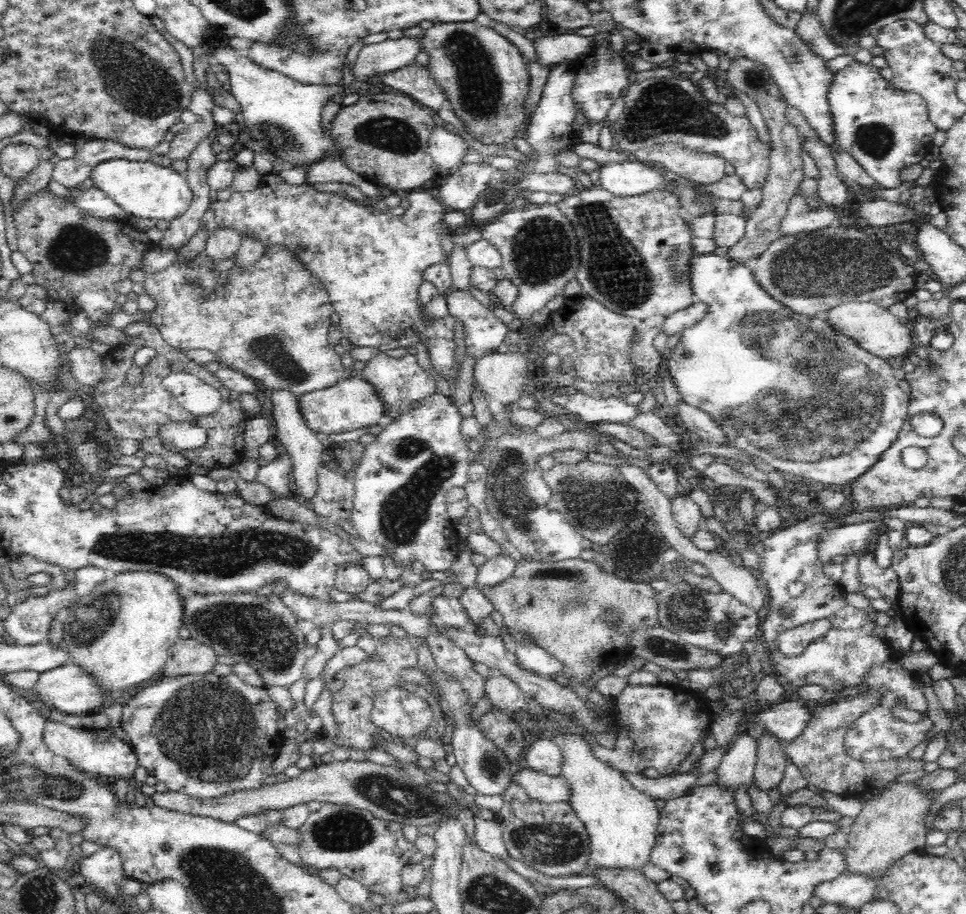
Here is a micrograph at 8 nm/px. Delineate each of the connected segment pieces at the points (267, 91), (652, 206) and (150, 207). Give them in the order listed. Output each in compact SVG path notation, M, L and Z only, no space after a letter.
M230 45L216 48L213 52L212 60L215 61L215 63L220 63L224 66L225 71L229 75L229 82L230 82L230 90L231 93L236 97L236 100L240 103L241 110L240 114L238 115L238 119L241 122L241 125L244 130L246 130L246 134L249 135L240 135L240 136L248 136L248 137L241 137L241 138L250 138L250 141L247 142L247 144L250 146L250 150L253 151L260 151L267 152L269 154L272 154L274 157L276 157L276 161L281 163L284 168L295 168L298 169L300 166L308 166L309 168L313 165L322 163L326 158L330 159L336 159L336 161L342 161L344 159L344 147L342 146L342 143L336 141L336 137L332 135L332 131L330 130L331 125L326 125L324 127L324 123L322 123L322 110L324 110L324 106L326 106L327 102L332 101L333 97L338 94L340 94L340 90L342 90L342 86L338 82L332 83L329 85L305 85L304 83L298 82L297 80L292 80L292 78L288 78L287 76L284 76L284 74L280 74L280 72L276 72L275 70L265 69L263 66L258 66L254 64L246 55L246 53L240 53L236 51L233 47Z
M595 187L566 194L556 205L566 220L574 225L581 260L574 277L582 285L584 295L603 304L611 312L634 319L657 314L668 316L692 303L688 266L692 256L689 245L693 237L692 223L684 219L688 215L675 193L658 188L638 196L621 198Z
M113 159L94 168L90 176L96 188L106 192L131 218L150 218L170 222L180 218L192 204L192 189L186 175L152 161Z

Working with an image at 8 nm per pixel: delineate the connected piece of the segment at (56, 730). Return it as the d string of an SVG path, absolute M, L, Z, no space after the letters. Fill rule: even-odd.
M47 719L43 726L42 738L44 744L54 754L67 758L78 770L92 775L110 777L115 780L132 781L137 767L137 756L133 746L120 740L114 731L96 728L76 728L66 723Z

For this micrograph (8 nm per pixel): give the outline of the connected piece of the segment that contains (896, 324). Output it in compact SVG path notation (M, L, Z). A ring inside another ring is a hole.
M845 300L836 306L829 307L820 315L830 328L840 336L853 338L856 346L879 358L894 358L894 356L909 356L912 352L912 330L908 324L900 322L888 309L867 300Z

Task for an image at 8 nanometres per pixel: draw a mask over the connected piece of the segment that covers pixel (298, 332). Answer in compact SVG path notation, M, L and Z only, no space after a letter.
M271 244L251 265L235 264L224 272L216 272L216 263L215 258L203 251L192 260L180 260L176 255L164 270L146 272L142 284L155 300L148 322L156 324L170 346L184 351L206 349L217 356L221 365L244 372L270 391L284 388L298 396L335 386L348 377L341 357L328 341L330 315L334 312L328 291L292 249Z

